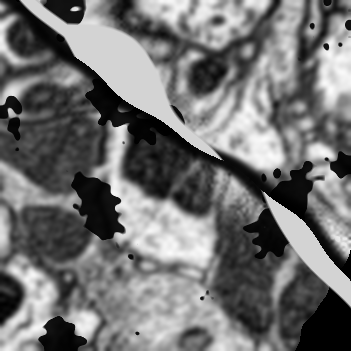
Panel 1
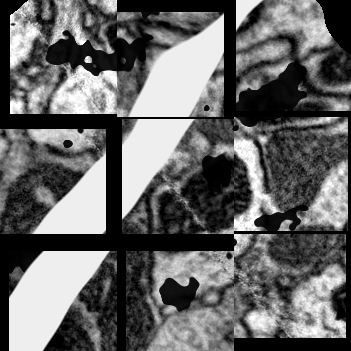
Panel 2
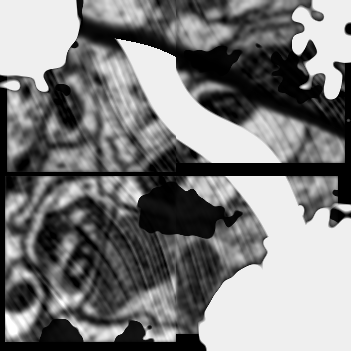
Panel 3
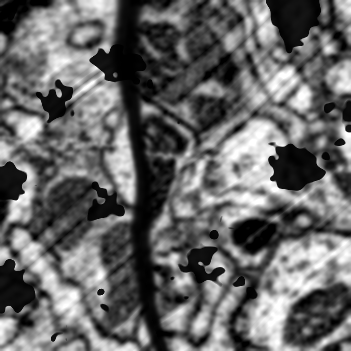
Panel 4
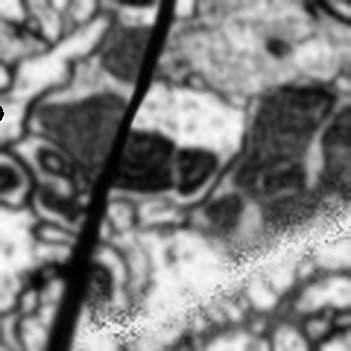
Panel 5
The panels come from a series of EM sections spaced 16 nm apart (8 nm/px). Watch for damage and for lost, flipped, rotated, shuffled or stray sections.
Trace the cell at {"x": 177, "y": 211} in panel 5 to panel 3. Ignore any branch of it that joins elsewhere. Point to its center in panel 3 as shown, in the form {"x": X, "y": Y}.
{"x": 151, "y": 134}

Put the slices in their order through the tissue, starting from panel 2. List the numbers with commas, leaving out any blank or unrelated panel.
2, 4, 1, 5, 3

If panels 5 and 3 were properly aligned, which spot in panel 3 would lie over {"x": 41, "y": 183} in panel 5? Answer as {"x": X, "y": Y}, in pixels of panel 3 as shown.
{"x": 49, "y": 264}

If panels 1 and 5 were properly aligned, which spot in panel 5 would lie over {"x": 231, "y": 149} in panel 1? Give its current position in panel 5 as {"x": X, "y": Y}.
{"x": 170, "y": 246}

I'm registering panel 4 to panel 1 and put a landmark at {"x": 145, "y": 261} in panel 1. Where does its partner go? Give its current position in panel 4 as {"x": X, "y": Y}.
{"x": 113, "y": 123}

